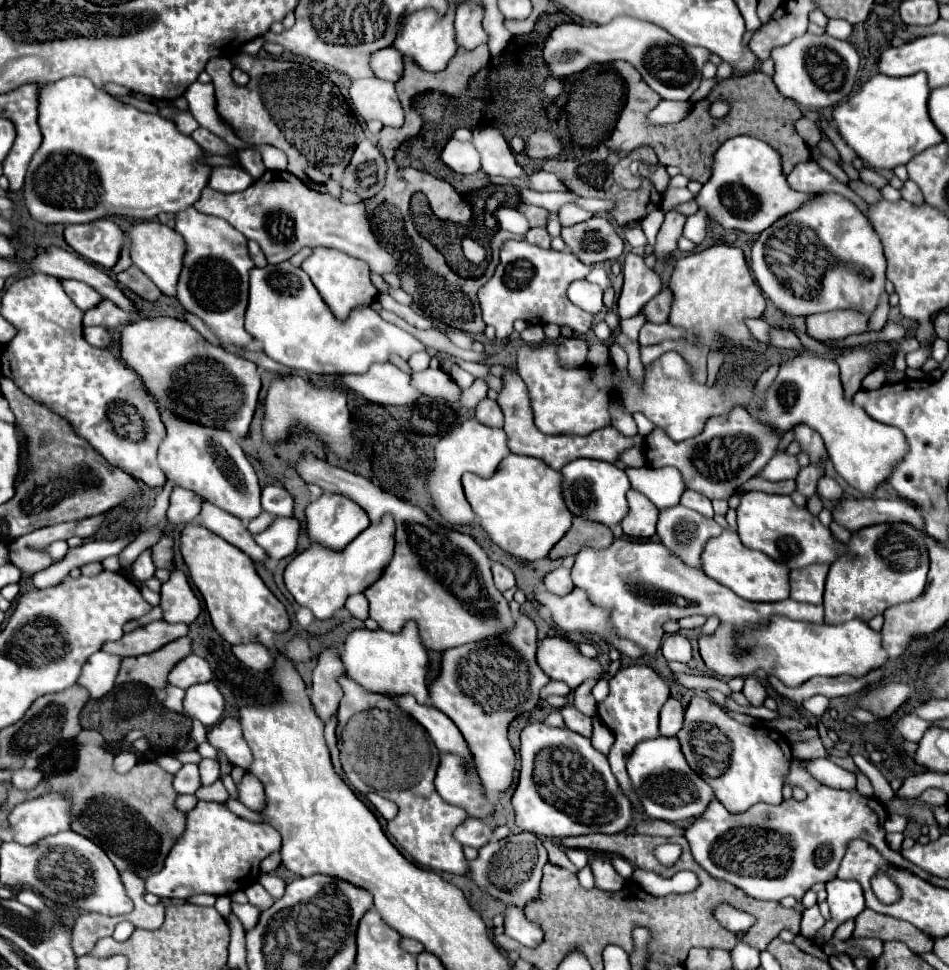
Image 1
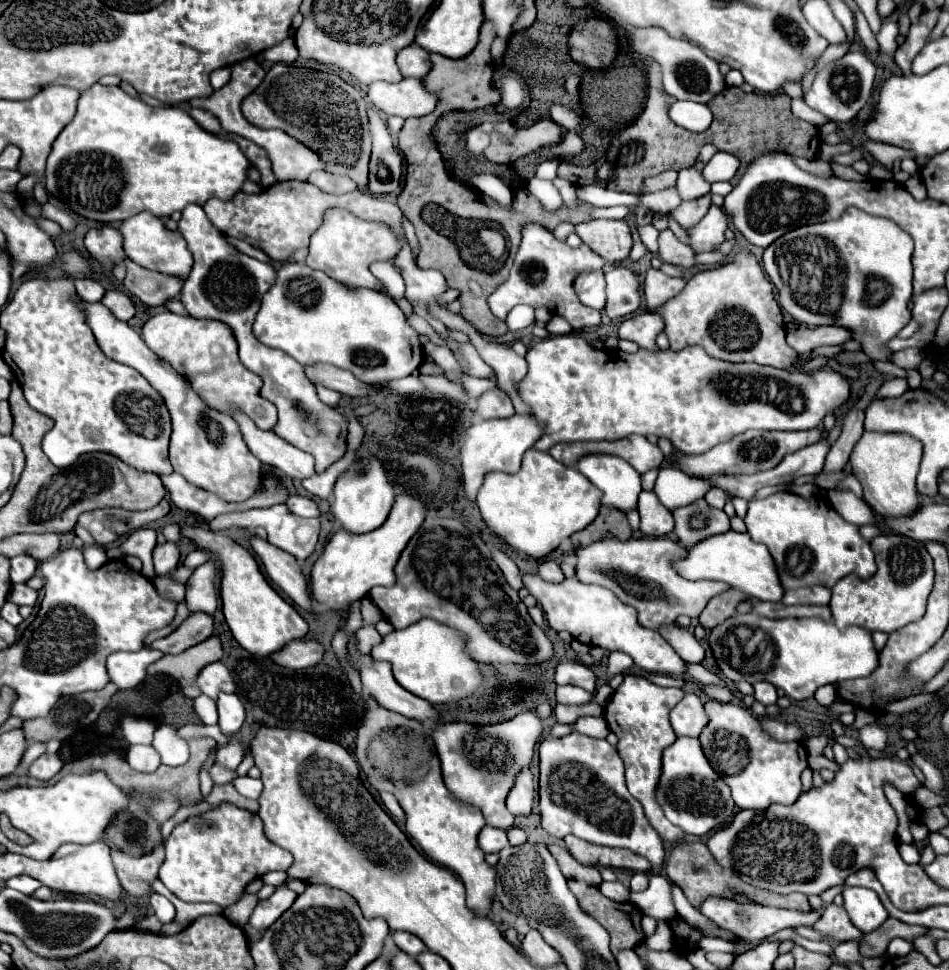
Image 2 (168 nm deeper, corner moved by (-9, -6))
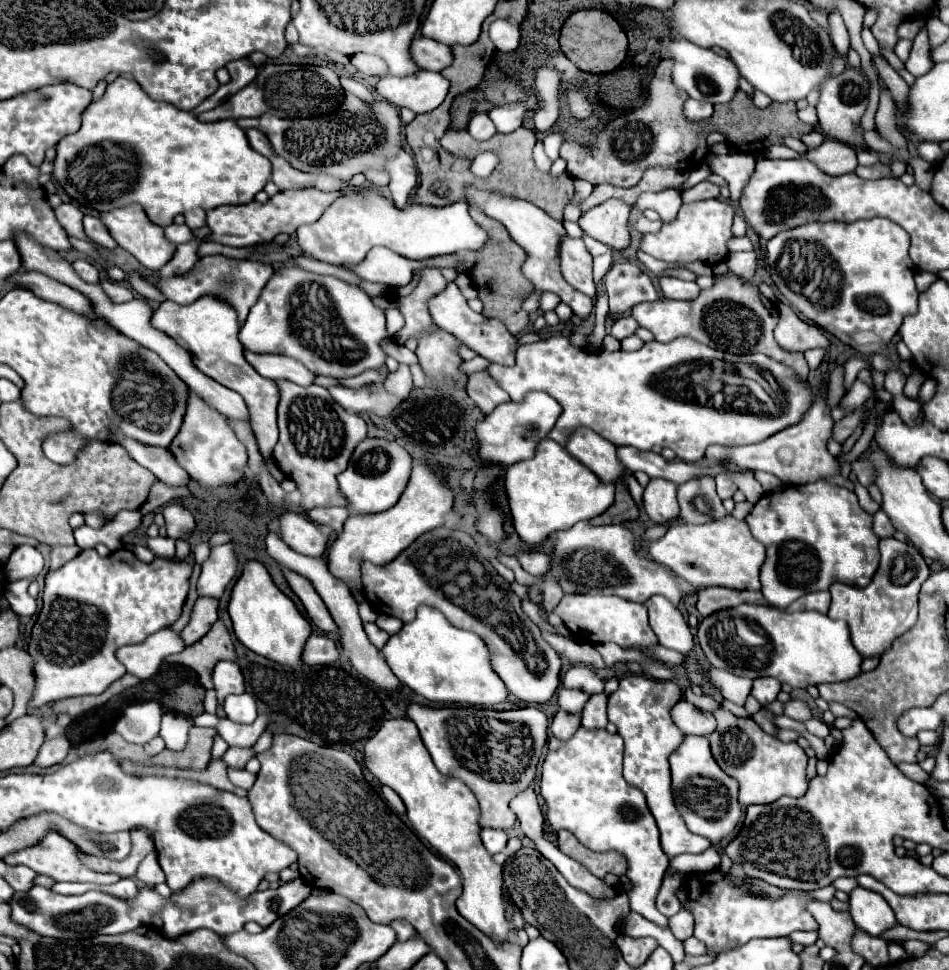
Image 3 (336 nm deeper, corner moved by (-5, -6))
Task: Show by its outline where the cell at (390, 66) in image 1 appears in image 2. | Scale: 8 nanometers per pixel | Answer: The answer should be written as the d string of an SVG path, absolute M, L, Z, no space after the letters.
M415 42L409 44L407 48L403 48L397 54L397 64L399 70L403 72L403 76L415 76L415 78L425 78L427 72L431 70L431 58L429 58L429 50L417 46Z

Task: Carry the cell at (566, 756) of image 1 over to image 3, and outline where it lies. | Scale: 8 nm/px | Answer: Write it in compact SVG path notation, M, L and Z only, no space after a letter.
M579 728L569 740L561 744L559 750L549 750L545 760L543 760L543 772L541 772L541 796L547 804L547 822L551 830L569 830L583 846L595 852L603 850L619 850L625 854L629 872L625 874L631 880L631 890L627 892L629 896L629 906L633 912L645 916L657 926L667 926L667 918L655 908L655 896L661 886L663 874L669 866L669 858L663 852L659 844L659 830L655 824L655 818L651 816L645 796L629 786L623 778L623 740L619 734L609 734L607 730L587 730Z

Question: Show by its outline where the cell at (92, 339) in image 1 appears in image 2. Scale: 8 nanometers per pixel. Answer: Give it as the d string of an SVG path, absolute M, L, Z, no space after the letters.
M75 296L75 302L83 310L85 322L93 330L97 344L103 348L103 352L113 360L139 370L153 384L153 388L161 392L173 420L173 434L169 446L169 462L173 464L173 470L185 476L191 484L217 494L221 500L247 500L257 490L257 484L261 480L261 462L249 452L237 428L237 422L225 412L207 406L201 396L197 396L197 392L191 388L185 376L175 372L169 362L155 356L155 352L151 352L143 344L141 336L131 330L127 322L117 320L111 310L105 308L101 302L91 304L85 302L81 296Z

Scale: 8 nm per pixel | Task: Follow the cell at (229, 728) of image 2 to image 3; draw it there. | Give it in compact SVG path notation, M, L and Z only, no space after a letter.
M239 694L239 696L227 696L225 698L225 714L229 720L237 724L251 724L257 718L257 706L255 698L249 694Z

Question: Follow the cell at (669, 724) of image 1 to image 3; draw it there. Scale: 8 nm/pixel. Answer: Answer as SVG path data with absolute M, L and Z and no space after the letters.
M679 700L673 710L671 710L671 718L675 722L675 726L685 732L685 734L697 734L697 736L709 736L717 722L713 718L711 712L703 712L697 706L693 706L687 700Z

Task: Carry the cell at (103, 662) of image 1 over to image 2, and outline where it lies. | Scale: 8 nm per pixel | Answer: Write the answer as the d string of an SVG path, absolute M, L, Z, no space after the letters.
M147 646L137 652L123 652L123 650L113 652L107 660L109 678L121 690L135 688L147 676L147 666L157 662L159 658L163 658L163 652L147 648Z

